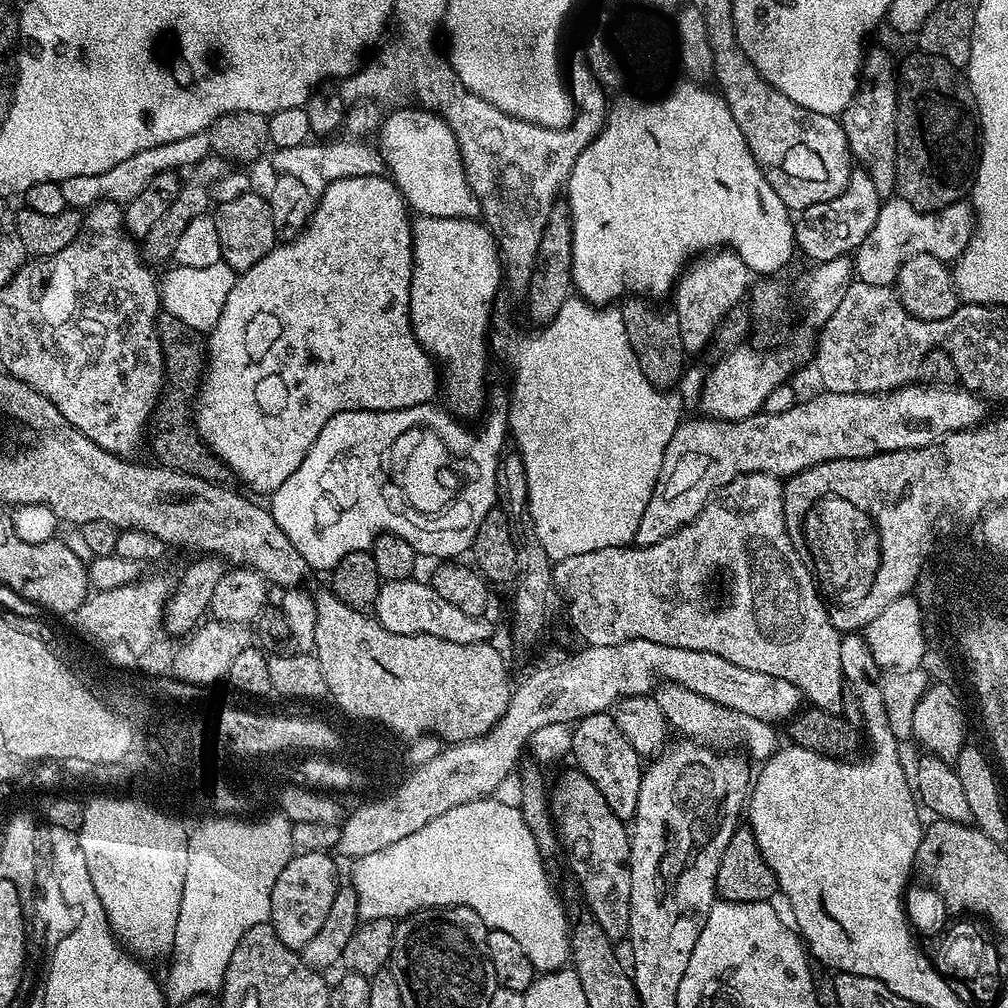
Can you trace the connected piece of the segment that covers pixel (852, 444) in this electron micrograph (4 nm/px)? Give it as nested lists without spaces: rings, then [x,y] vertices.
[[[909,386],[895,388],[892,392],[883,394],[838,394],[820,390],[813,400],[801,399],[782,414],[770,414],[761,410],[755,416],[747,416],[741,420],[685,419],[674,430],[666,446],[660,473],[650,494],[650,502],[646,502],[642,522],[638,522],[635,543],[645,548],[662,542],[662,538],[670,538],[670,534],[696,517],[721,488],[739,476],[765,472],[771,476],[787,478],[831,460],[861,460],[867,456],[877,456],[880,452],[925,448],[944,439],[949,432],[961,432],[964,428],[975,428],[977,424],[985,423],[984,404],[985,401],[975,392],[969,392],[960,386]]]

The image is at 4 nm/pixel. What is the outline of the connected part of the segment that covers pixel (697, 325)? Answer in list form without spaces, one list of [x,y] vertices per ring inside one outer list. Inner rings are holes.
[[[713,250],[693,259],[685,267],[684,275],[674,289],[674,311],[685,353],[700,352],[707,344],[713,343],[720,323],[730,314],[730,310],[741,307],[753,280],[754,273],[746,266],[746,262],[742,262],[740,255],[731,250]]]

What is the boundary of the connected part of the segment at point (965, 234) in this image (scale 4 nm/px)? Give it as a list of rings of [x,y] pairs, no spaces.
[[[885,199],[878,210],[878,218],[874,218],[870,234],[866,234],[864,241],[855,250],[855,279],[870,282],[870,286],[886,288],[895,285],[896,275],[911,256],[930,254],[939,260],[954,262],[966,250],[973,227],[974,213],[968,202],[951,204],[939,212],[920,212],[905,200]]]

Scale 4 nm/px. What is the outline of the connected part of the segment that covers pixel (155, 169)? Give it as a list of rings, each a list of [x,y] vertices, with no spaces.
[[[207,132],[190,134],[190,138],[178,138],[178,142],[162,142],[162,146],[150,146],[150,150],[138,150],[130,158],[118,162],[118,166],[110,166],[110,170],[102,170],[102,174],[82,174],[78,178],[66,178],[59,181],[62,186],[62,195],[70,208],[87,210],[103,200],[112,200],[121,206],[128,201],[138,198],[146,186],[163,172],[174,172],[177,170],[195,169],[198,162],[205,160],[212,152],[208,141]]]

